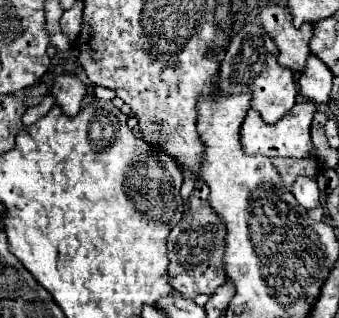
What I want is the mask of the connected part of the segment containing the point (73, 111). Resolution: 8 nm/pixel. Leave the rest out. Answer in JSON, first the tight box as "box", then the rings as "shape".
{"box":[50,74,86,118],"shape":[[[62,74],[54,80],[50,94],[56,100],[56,106],[60,106],[66,116],[74,118],[80,112],[80,100],[86,94],[86,86],[74,74]]]}

